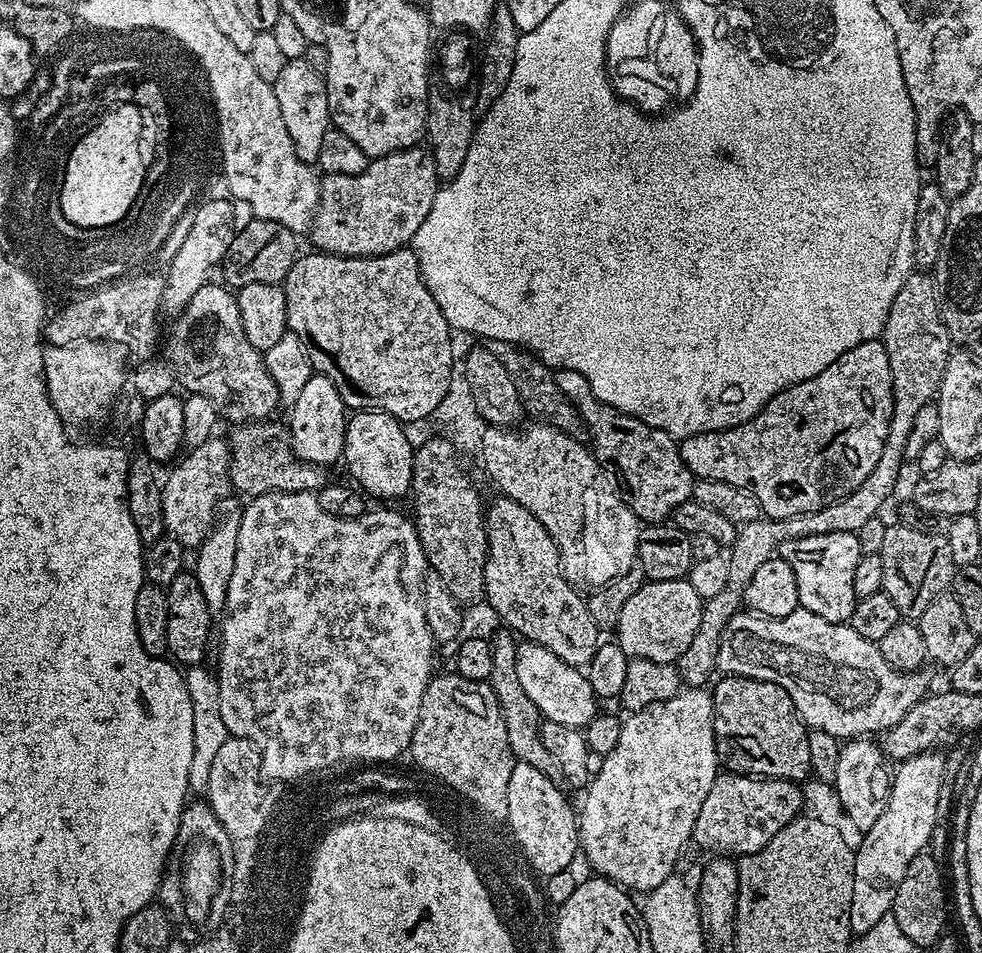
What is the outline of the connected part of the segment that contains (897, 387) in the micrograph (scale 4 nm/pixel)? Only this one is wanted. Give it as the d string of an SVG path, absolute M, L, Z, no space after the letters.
M913 270L906 282L902 282L902 290L898 290L898 295L890 306L882 339L886 358L890 358L892 375L892 413L886 442L882 446L882 458L878 458L874 470L865 478L862 486L858 486L858 490L846 494L846 498L835 504L822 506L817 512L794 514L781 520L761 518L737 527L732 547L726 552L730 566L726 586L720 593L714 594L714 598L704 601L698 634L694 634L690 646L686 646L686 650L682 650L682 654L674 661L680 671L680 679L687 687L704 688L713 679L712 672L717 671L718 642L726 622L730 622L730 618L741 611L744 591L746 586L750 586L750 578L754 578L754 570L758 570L762 562L773 559L784 540L806 538L810 534L855 533L862 530L862 525L870 522L870 518L883 513L884 503L891 498L892 491L900 480L900 471L906 467L904 451L906 441L910 438L910 429L914 426L914 417L918 415L918 410L922 410L922 406L935 401L942 374L948 365L948 357L954 351L952 335L946 330L940 317L935 279L927 271Z

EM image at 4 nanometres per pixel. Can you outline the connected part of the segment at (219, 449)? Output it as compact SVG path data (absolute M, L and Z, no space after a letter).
M214 434L202 446L188 448L171 465L172 473L163 477L161 492L162 518L164 531L167 535L178 538L185 550L195 550L200 547L217 519L216 507L220 499L230 492L230 477L228 463L232 461L232 454L227 439Z

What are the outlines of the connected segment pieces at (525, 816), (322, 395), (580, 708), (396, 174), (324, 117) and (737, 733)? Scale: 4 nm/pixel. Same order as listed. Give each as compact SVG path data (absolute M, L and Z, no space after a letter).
M519 762L513 763L508 796L508 824L517 847L527 861L527 867L536 871L540 878L569 871L573 867L572 859L578 856L578 812L575 807L568 805L564 794L565 789L554 786L554 782L550 782L550 778L542 774L542 770L534 770L534 766Z
M314 374L310 382L306 382L302 394L298 394L296 401L290 405L290 412L292 417L286 420L286 427L298 460L332 466L335 460L337 463L343 457L348 416L342 398L330 378Z
M520 642L516 645L516 665L522 690L526 690L530 702L538 706L544 720L584 730L597 716L598 701L594 690L590 690L587 675L581 669L562 662L558 654L550 654L550 650L531 642Z
M427 147L398 150L394 154L377 156L362 170L362 174L330 174L320 182L320 201L312 216L310 237L317 249L333 256L381 256L411 245L418 226L426 222L430 206L434 206L437 188L442 181Z
M306 58L288 60L271 85L274 98L278 98L278 110L282 110L282 122L286 122L286 130L290 133L290 142L294 142L298 158L302 158L302 162L315 165L322 138L330 127L324 73L314 70L314 66L310 66Z
M724 674L719 678L710 688L717 761L727 771L757 778L797 782L809 779L812 767L808 732L790 694L782 686L756 676Z

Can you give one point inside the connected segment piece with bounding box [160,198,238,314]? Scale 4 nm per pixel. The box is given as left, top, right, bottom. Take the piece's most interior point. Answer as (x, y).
(214, 227)

